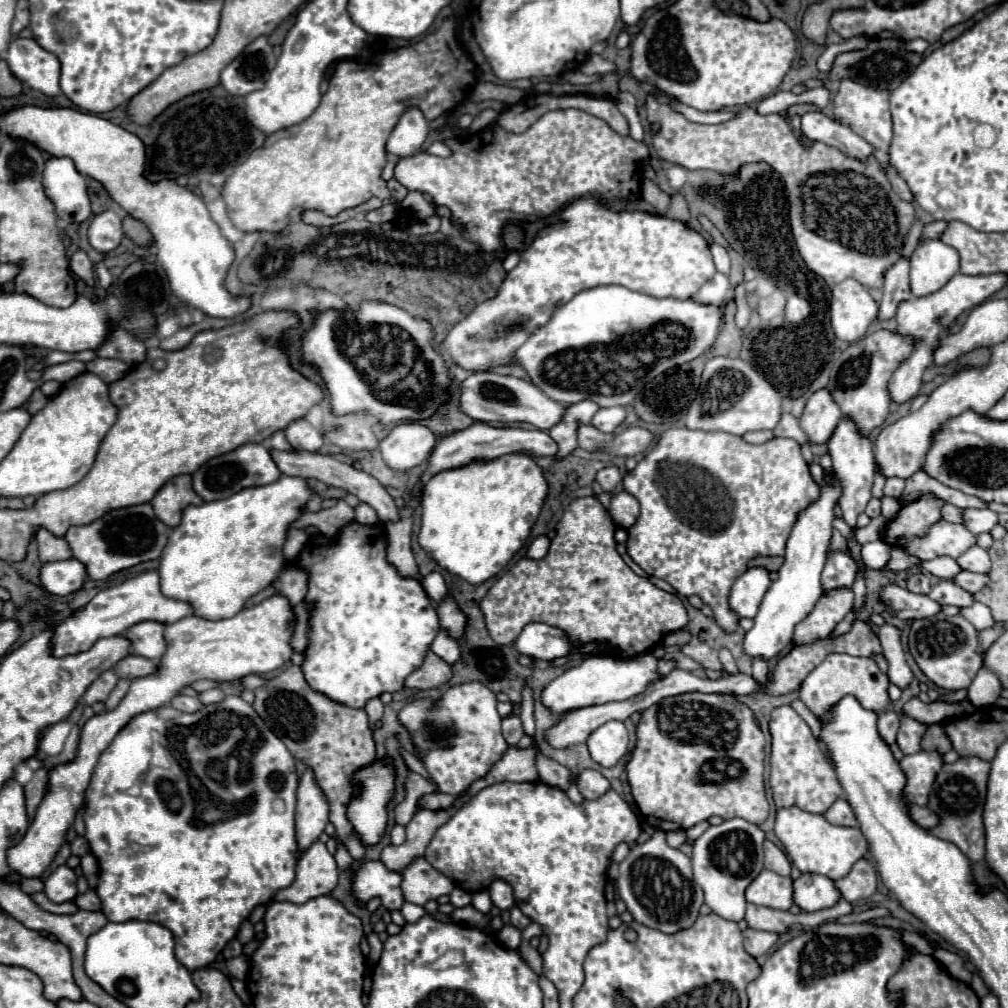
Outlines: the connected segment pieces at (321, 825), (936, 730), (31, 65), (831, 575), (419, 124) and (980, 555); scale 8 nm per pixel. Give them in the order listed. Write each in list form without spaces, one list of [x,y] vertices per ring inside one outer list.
[[[307,767],[305,773],[301,775],[301,783],[297,789],[295,825],[297,825],[299,851],[307,849],[311,843],[317,841],[317,837],[323,833],[327,821],[329,821],[327,797],[323,795],[321,787],[317,785],[313,769]]]
[[[933,725],[927,729],[923,741],[921,741],[921,747],[925,751],[937,751],[939,755],[945,755],[949,749],[951,749],[951,743],[947,739],[947,735],[943,733],[943,727],[941,725]]]
[[[13,39],[7,51],[7,63],[13,75],[31,89],[41,91],[47,97],[61,93],[61,63],[53,53],[39,47],[35,39]]]
[[[829,553],[823,569],[823,589],[851,587],[857,575],[857,563],[851,553]]]
[[[409,107],[389,135],[387,153],[393,153],[397,157],[411,157],[421,149],[427,135],[429,123],[425,121],[423,113],[417,107]]]
[[[971,547],[967,553],[963,553],[957,563],[961,565],[961,569],[967,569],[967,571],[973,571],[973,573],[987,573],[991,569],[991,559],[989,559],[989,553],[981,547]]]

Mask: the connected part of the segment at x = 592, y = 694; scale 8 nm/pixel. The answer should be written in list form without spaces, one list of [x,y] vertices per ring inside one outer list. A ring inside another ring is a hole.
[[[641,653],[633,659],[623,659],[615,655],[591,655],[583,663],[563,671],[557,679],[553,679],[543,691],[541,701],[553,713],[563,715],[565,711],[587,707],[587,705],[601,705],[607,701],[627,701],[643,693],[651,683],[659,679],[661,673],[657,669],[657,657],[653,653]]]

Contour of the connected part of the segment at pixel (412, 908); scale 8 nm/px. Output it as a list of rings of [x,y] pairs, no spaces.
[[[405,903],[403,909],[401,909],[403,917],[407,923],[415,923],[417,919],[421,919],[425,915],[425,909],[421,905],[413,905],[413,903]]]

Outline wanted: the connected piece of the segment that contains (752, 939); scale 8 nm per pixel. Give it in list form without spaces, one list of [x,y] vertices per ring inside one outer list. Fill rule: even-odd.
[[[757,929],[743,931],[743,945],[751,957],[761,957],[769,953],[773,945],[777,943],[777,939],[779,939],[777,933],[767,933],[767,931],[757,931]]]

